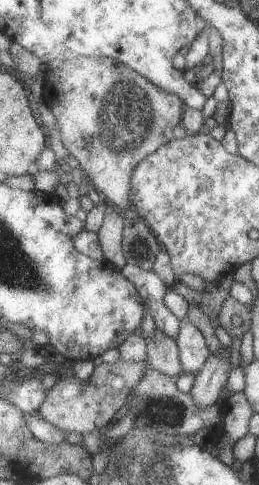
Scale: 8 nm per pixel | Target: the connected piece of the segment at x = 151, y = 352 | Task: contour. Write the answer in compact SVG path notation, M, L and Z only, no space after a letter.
M158 329L146 340L146 362L172 379L182 374L177 344Z

